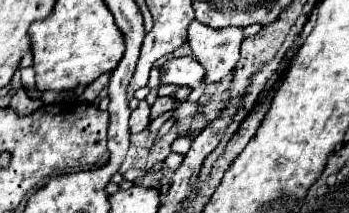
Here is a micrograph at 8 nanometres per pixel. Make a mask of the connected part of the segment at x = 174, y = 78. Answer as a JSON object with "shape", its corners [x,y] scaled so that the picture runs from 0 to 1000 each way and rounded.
{"shape":[[[553,268],[484,277],[461,305],[461,390],[547,408],[539,474],[562,479],[587,427],[587,315],[564,296]]]}

